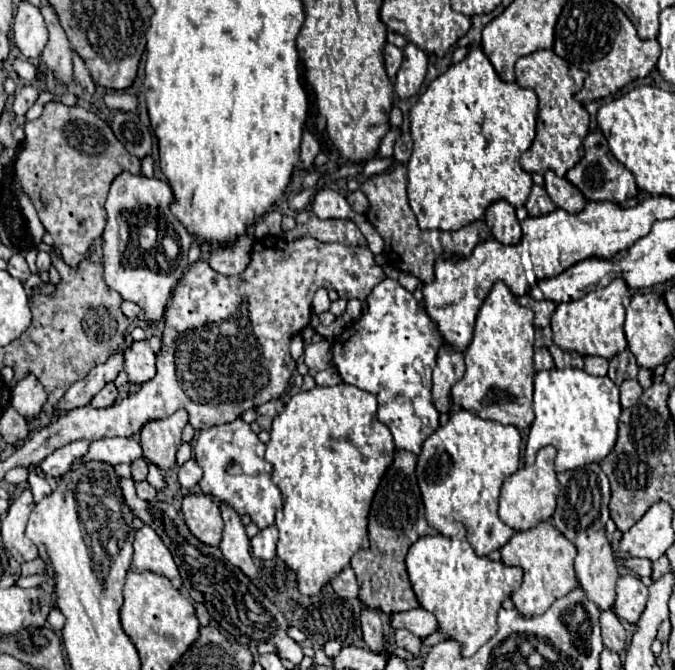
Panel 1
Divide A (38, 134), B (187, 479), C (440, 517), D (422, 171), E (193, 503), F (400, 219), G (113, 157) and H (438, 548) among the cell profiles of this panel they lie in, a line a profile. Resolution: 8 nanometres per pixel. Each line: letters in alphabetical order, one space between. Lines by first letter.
A G
B
C
D
E
F
H

